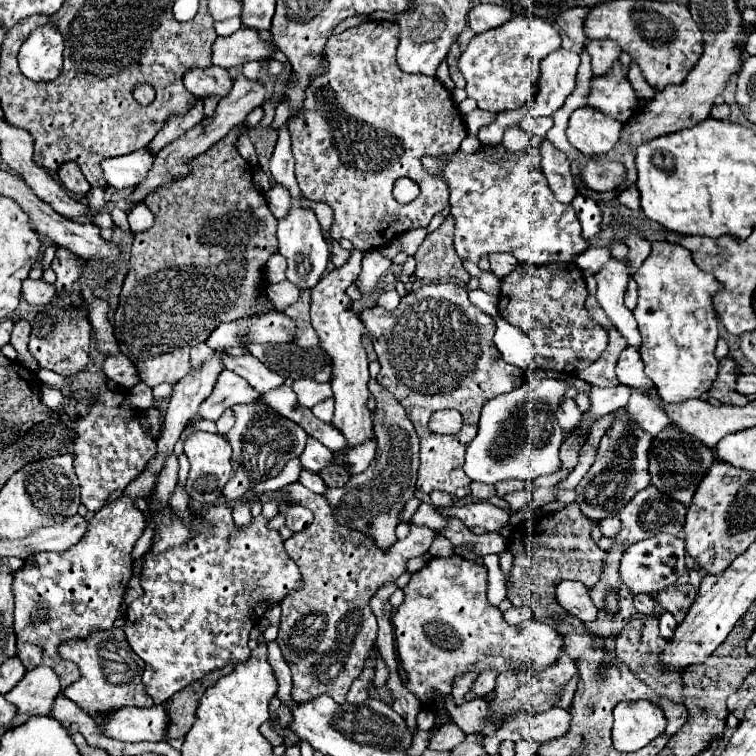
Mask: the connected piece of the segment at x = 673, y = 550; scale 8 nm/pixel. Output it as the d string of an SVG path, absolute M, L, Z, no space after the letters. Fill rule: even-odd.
M657 534L649 540L641 540L635 546L629 546L621 558L621 578L629 586L633 594L653 594L677 582L677 578L685 572L685 548L679 536Z

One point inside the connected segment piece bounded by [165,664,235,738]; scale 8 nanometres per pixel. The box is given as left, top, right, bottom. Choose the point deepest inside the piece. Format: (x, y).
(181, 708)

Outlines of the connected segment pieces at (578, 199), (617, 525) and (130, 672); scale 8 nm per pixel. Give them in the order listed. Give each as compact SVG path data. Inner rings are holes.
M577 194L571 202L571 206L575 208L577 212L577 218L581 222L581 228L583 228L583 238L593 238L597 232L599 232L599 224L601 224L601 210L597 206L595 200L587 198L587 196L581 196Z
M613 516L613 518L603 518L603 520L599 522L599 526L601 526L603 536L613 538L613 536L615 536L615 534L621 530L621 520L619 520L617 516Z
M109 628L95 632L87 640L71 640L59 646L59 654L65 660L75 662L81 668L81 678L65 688L65 696L73 700L85 714L89 714L95 722L103 722L101 716L121 710L125 706L149 708L153 700L147 696L141 674L145 670L145 662L131 650L127 638L121 628Z

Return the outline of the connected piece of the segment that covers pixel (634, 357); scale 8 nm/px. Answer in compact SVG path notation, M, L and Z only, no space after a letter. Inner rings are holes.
M631 346L621 352L617 362L617 374L619 374L619 380L623 380L633 388L643 388L645 392L653 392L653 394L657 392L657 388L643 372L643 360L639 356L639 350L633 350Z

